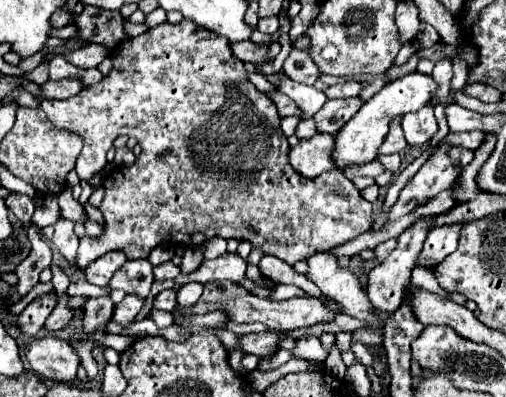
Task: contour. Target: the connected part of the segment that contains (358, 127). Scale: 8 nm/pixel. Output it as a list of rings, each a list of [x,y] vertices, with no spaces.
[[[412,72],[394,82],[388,82],[378,94],[374,94],[368,102],[364,102],[362,108],[354,114],[354,118],[348,120],[348,124],[336,134],[336,152],[334,152],[336,168],[342,170],[346,164],[364,164],[374,160],[378,154],[378,146],[384,140],[384,134],[388,134],[388,124],[392,122],[392,118],[420,110],[434,98],[436,90],[438,84],[432,74]]]

